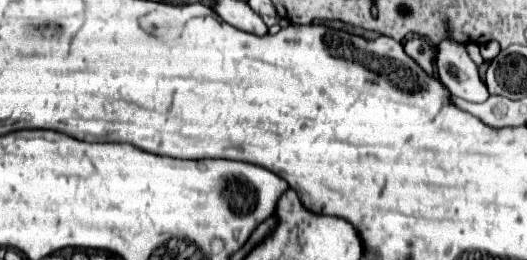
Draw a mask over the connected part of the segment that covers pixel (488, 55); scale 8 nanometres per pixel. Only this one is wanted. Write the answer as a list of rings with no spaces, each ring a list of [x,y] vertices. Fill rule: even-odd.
[[[490,41],[484,45],[480,45],[480,53],[485,61],[491,61],[500,53],[500,45],[497,41]]]

